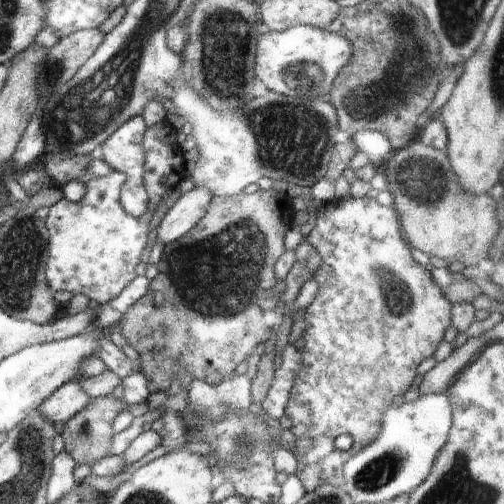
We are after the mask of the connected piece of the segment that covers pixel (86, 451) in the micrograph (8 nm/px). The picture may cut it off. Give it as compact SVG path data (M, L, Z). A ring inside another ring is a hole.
M114 396L100 397L90 399L88 406L76 414L69 421L64 423L64 429L61 436L64 442L63 451L66 452L76 464L85 464L90 467L108 456L108 449L110 448L110 440L114 436L115 431L112 429L112 422L114 418L122 412L122 410L128 410L134 417L144 416L148 412L148 405L146 402L140 402L138 404L128 404L124 397L122 399L115 398Z

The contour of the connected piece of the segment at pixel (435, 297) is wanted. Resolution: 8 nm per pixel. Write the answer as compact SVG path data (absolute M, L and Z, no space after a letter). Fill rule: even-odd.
M351 195L342 201L333 201L326 206L317 210L316 224L311 232L304 238L306 242L314 246L322 256L323 264L318 268L314 275L314 280L318 283L318 292L312 300L312 303L304 310L305 331L297 345L300 356L302 356L302 366L298 370L298 374L294 376L294 386L290 390L290 400L286 405L286 416L291 420L291 431L296 437L297 470L296 478L302 482L302 486L306 493L314 492L318 486L322 484L331 484L342 488L344 484L343 466L354 456L358 454L364 446L368 446L372 440L376 440L378 436L378 412L384 410L386 406L390 406L390 402L400 395L404 396L414 383L417 375L418 365L426 358L432 358L438 344L444 338L446 330L451 324L452 306L449 300L443 294L443 291L434 281L431 272L424 269L412 257L411 247L403 236L402 229L399 225L399 218L393 206L385 207L380 205L376 199L368 196L362 198L352 198ZM340 434L349 434L354 442L349 450L342 451L333 444L335 438Z

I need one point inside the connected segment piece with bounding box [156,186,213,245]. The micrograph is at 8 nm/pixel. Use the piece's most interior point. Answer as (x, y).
(187, 211)

